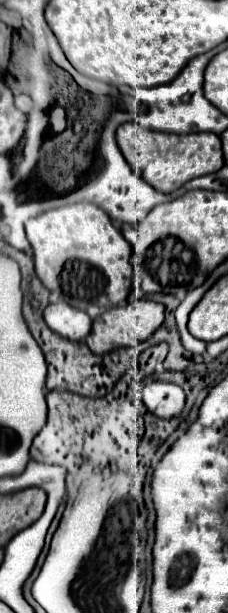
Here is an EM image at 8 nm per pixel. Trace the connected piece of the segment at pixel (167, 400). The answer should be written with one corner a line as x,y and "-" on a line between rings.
148,381
142,389
142,395
148,411
162,419
176,417
186,405
182,387
168,381

